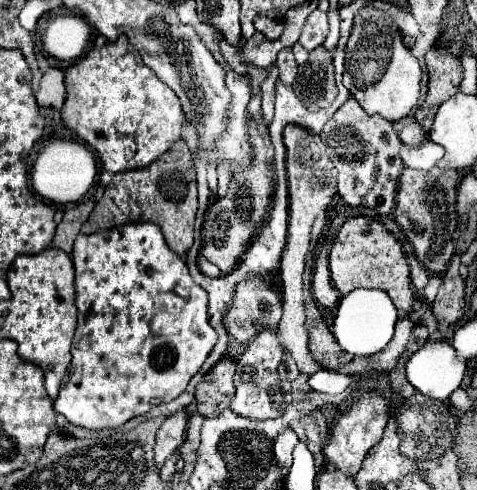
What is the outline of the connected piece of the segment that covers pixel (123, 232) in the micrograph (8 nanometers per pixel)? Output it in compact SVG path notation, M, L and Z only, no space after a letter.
M130 222L88 236L80 234L74 242L72 262L76 270L78 328L72 340L72 362L54 408L74 426L90 430L120 428L130 418L180 396L208 358L218 338L208 324L208 294L192 280L188 266L168 248L160 226L154 222Z

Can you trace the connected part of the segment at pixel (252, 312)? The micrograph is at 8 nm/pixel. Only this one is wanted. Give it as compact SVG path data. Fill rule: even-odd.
M248 278L236 286L224 326L238 342L250 342L260 330L276 328L282 318L280 296L264 278Z

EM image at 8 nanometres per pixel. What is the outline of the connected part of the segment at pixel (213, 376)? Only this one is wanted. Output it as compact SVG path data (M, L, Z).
M222 356L196 386L196 402L198 402L196 410L202 416L206 418L218 416L224 408L230 406L236 392L234 372L236 372L236 362L228 356Z

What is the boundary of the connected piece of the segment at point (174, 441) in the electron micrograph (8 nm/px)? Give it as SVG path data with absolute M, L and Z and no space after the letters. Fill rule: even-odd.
M180 410L164 420L156 434L156 444L154 444L154 460L156 460L156 470L162 468L164 460L174 454L174 450L180 448L184 442L184 430L186 430L186 420L188 412Z

